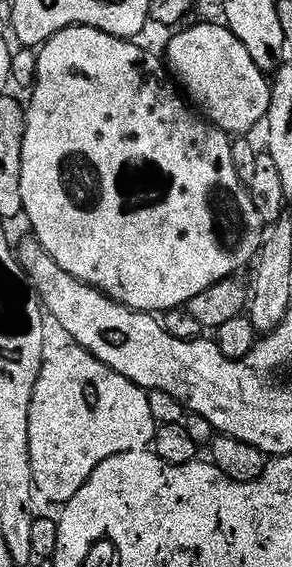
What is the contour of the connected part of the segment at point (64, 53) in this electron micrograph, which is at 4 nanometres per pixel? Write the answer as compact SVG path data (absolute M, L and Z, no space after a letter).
M74 25L71 29L56 33L39 46L36 80L31 90L32 102L27 102L26 105L20 186L24 204L23 216L28 217L32 224L31 236L57 261L62 270L74 279L99 289L128 309L149 315L163 315L169 309L187 306L190 299L202 295L202 291L214 287L214 283L236 277L239 269L246 268L248 264L249 268L257 260L260 240L264 237L266 226L258 215L258 207L254 207L247 188L240 184L238 174L234 171L229 134L223 133L203 116L193 112L181 90L174 84L165 62L161 58L159 61L152 53L144 54L136 44L132 39L112 37L109 33L85 25Z

